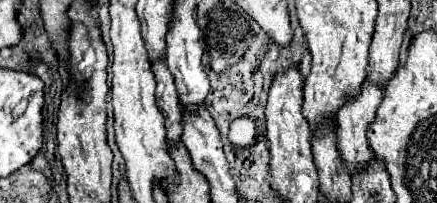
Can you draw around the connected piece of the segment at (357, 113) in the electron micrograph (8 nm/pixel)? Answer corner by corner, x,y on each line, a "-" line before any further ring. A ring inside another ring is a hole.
363,83
361,93
355,99
351,99
345,107
341,107
337,113
339,149
351,173
355,173
355,165
371,161
373,157
365,133
371,121
375,119
375,111
383,99
381,95
383,93
379,91
379,87
367,87
367,83

